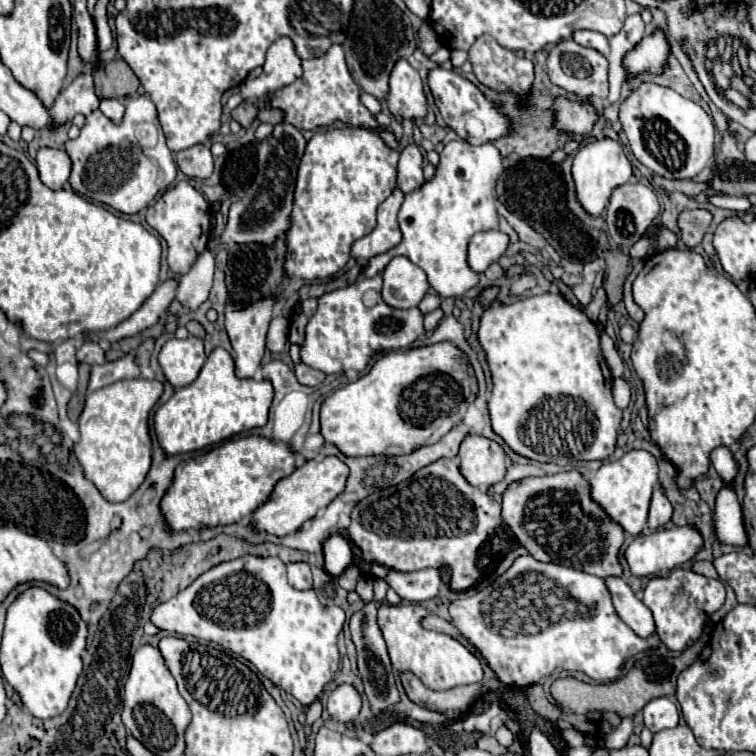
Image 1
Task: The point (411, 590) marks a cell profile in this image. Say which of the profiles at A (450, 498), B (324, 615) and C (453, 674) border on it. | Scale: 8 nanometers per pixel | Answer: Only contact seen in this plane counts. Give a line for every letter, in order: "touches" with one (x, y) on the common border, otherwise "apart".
A: touches (415, 570)
B: apart
C: touches (413, 602)

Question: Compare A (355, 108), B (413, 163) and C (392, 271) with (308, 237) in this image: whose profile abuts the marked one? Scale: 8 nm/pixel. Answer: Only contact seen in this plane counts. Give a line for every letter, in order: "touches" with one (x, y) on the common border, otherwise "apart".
A: touches (378, 134)
B: touches (397, 169)
C: apart

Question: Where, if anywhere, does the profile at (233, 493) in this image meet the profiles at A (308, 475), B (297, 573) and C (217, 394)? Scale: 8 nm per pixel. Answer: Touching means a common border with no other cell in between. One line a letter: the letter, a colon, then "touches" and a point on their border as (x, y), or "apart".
A: touches (275, 486)
B: apart
C: touches (225, 440)

